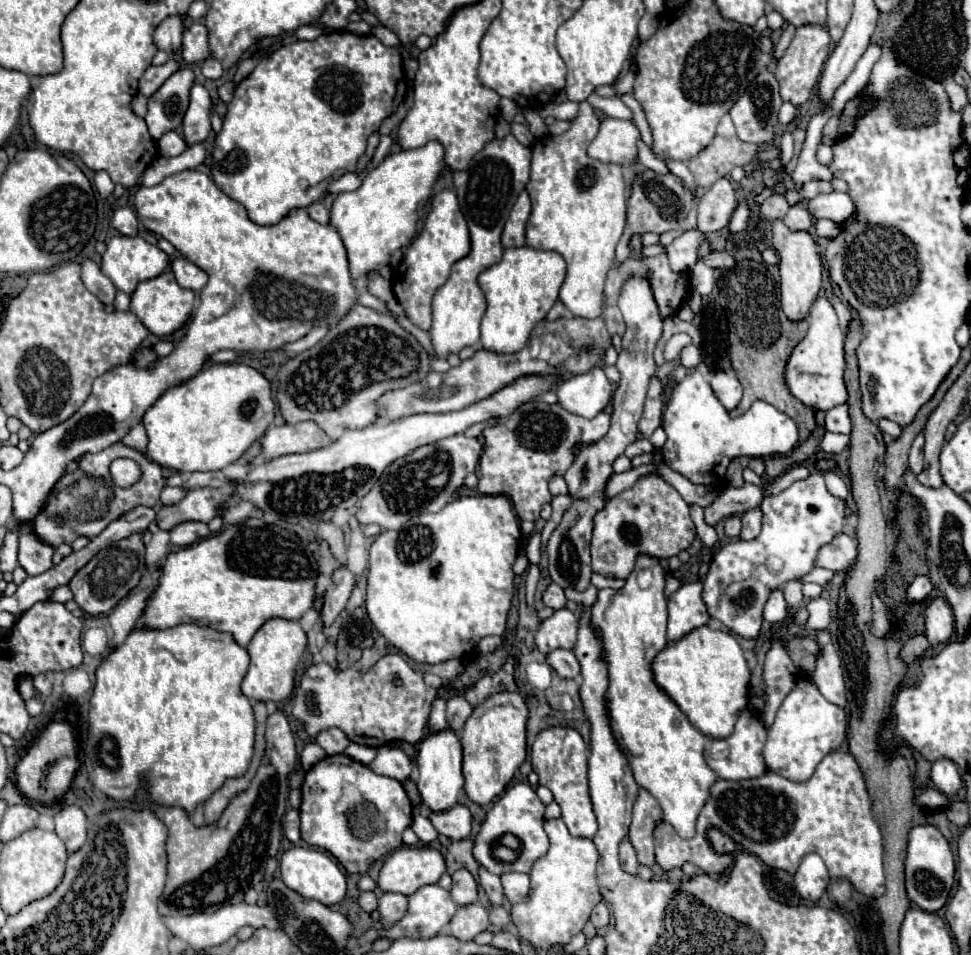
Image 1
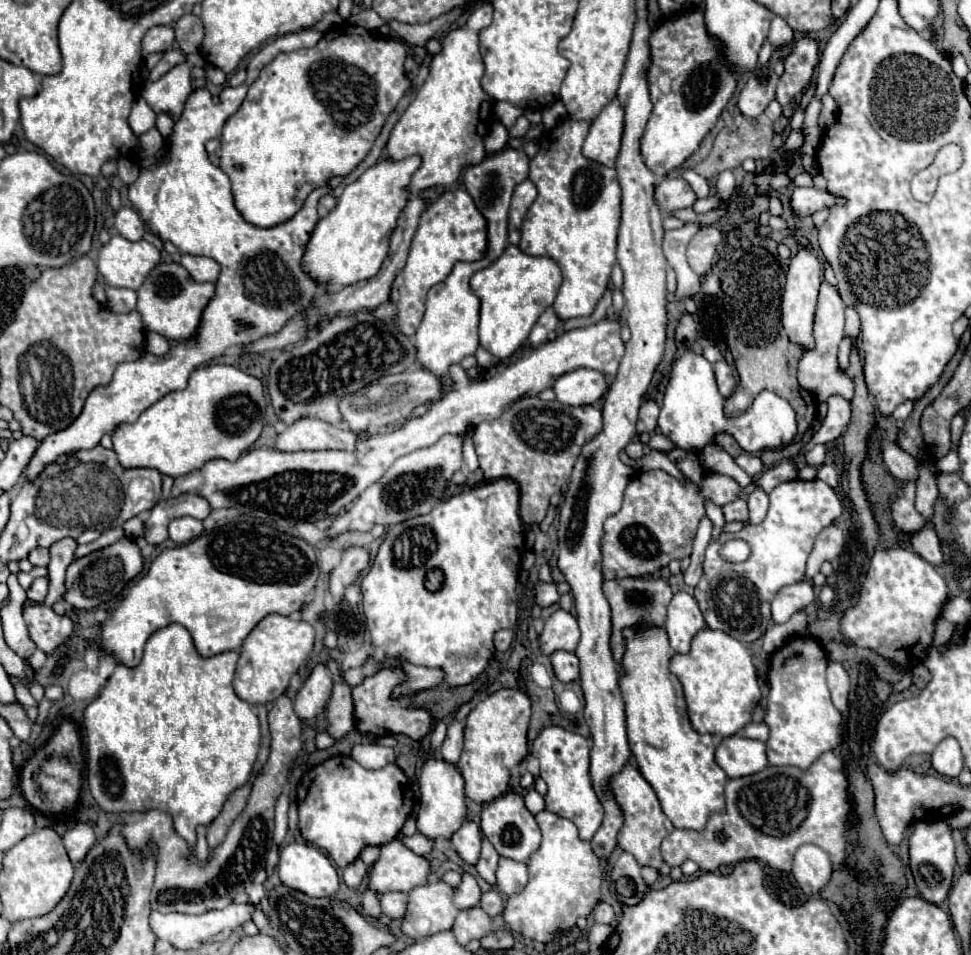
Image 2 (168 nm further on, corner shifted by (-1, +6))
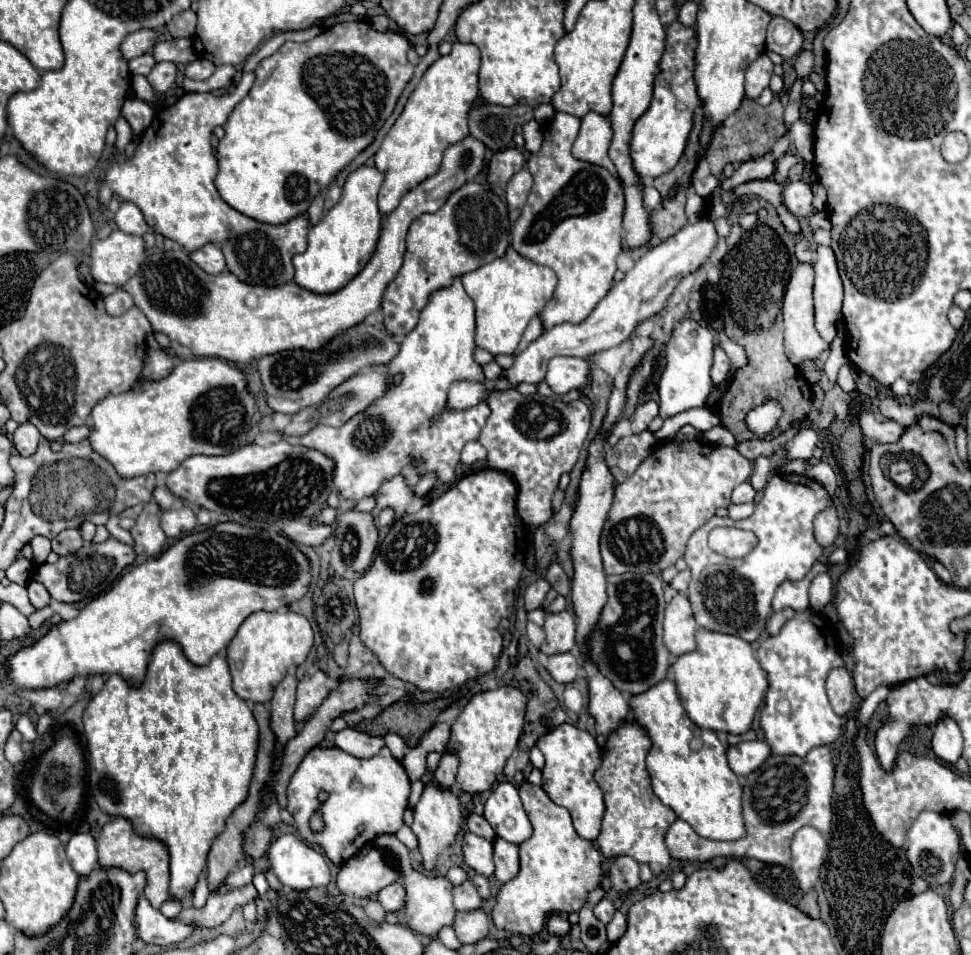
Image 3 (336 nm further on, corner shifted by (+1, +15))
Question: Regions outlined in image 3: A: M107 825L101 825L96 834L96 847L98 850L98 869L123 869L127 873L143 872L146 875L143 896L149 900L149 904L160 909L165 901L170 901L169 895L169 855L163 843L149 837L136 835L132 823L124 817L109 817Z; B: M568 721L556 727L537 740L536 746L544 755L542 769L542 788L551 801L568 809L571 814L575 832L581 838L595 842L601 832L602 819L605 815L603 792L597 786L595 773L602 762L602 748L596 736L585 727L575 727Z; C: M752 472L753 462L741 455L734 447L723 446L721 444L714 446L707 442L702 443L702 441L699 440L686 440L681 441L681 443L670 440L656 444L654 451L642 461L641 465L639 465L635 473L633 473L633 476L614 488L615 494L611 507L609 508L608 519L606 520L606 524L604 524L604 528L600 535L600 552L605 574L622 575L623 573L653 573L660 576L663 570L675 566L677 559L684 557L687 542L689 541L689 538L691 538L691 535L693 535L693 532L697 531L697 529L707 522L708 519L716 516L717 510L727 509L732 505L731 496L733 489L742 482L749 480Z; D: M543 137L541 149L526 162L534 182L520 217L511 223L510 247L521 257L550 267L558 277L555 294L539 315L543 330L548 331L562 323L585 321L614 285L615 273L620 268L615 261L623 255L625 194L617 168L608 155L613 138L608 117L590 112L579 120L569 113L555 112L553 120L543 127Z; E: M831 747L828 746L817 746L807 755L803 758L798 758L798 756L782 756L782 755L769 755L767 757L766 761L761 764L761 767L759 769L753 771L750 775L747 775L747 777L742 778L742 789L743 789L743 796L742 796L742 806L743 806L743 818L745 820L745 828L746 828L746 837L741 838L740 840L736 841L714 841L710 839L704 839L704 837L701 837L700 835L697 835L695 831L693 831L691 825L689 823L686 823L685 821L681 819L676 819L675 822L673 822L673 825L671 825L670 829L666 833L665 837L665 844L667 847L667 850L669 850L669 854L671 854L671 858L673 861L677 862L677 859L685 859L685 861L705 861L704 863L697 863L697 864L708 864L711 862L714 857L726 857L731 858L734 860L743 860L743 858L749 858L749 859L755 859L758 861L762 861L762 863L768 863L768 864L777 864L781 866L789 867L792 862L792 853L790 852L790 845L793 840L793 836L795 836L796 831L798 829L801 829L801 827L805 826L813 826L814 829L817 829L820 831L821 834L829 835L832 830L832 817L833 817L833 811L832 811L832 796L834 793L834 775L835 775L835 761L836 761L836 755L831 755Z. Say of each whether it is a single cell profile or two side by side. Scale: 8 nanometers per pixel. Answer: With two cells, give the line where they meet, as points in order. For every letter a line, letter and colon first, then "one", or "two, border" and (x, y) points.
A: one
B: one
C: one
D: two, border (580, 120), (579, 130), (572, 142), (570, 152), (580, 160), (603, 166), (617, 177)
E: one

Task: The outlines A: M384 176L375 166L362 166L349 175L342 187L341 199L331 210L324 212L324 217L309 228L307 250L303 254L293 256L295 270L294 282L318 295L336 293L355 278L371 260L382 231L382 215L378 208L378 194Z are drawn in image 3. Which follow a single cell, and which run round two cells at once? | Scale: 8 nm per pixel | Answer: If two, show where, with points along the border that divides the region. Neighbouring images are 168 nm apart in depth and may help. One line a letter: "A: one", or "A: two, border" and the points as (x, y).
A: one

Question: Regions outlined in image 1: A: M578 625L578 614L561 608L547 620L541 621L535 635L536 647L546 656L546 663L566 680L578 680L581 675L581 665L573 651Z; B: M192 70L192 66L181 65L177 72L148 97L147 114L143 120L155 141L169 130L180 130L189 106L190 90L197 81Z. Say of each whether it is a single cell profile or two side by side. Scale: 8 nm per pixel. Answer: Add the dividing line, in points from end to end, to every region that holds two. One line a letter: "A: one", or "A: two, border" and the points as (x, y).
A: two, border (572, 650), (558, 647), (545, 655)
B: one

